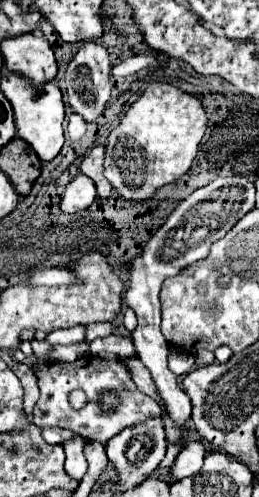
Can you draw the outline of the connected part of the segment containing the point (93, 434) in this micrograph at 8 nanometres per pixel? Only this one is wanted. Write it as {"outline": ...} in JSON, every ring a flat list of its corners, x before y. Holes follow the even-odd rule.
{"outline":[[87,355,87,357,81,357,73,363,51,361,41,369,35,367,35,375,39,377,41,397,35,405,33,421,39,429,45,429,45,427,71,429,73,433,81,435,83,439,105,443,107,439,111,439,113,435,117,435,125,427,131,427,131,425,135,425,147,417,161,417,161,407,151,397,139,393,139,389,135,387,133,379,131,379,129,369,125,367,125,363,121,359,99,359,93,355],[73,389,83,389,89,397,89,403,79,411,71,409,69,401,67,401,67,397],[103,391,117,393,119,405,111,411,101,413,99,397]]}

